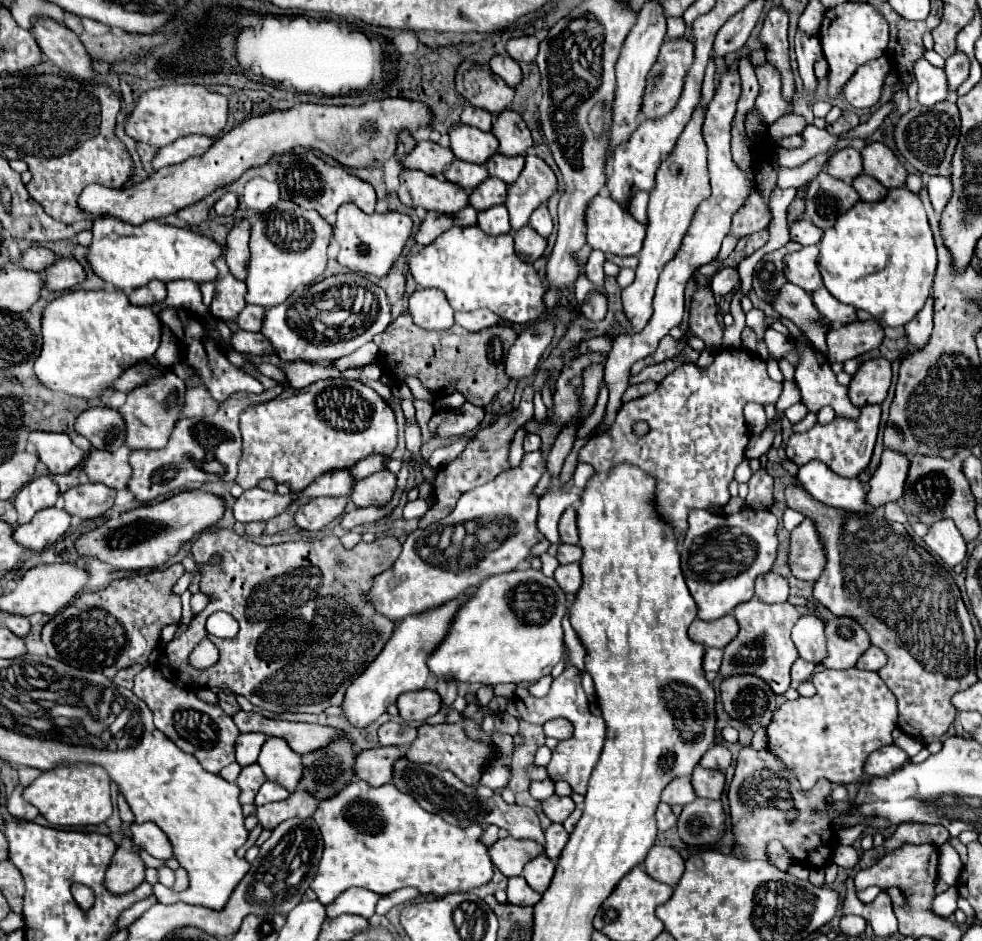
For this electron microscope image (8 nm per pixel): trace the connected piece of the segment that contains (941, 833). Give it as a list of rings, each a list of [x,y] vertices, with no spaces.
[[[900,824],[896,832],[884,842],[884,852],[878,856],[886,856],[888,852],[894,852],[902,848],[902,844],[934,844],[940,846],[948,840],[948,830],[944,826],[932,826],[932,824]]]

